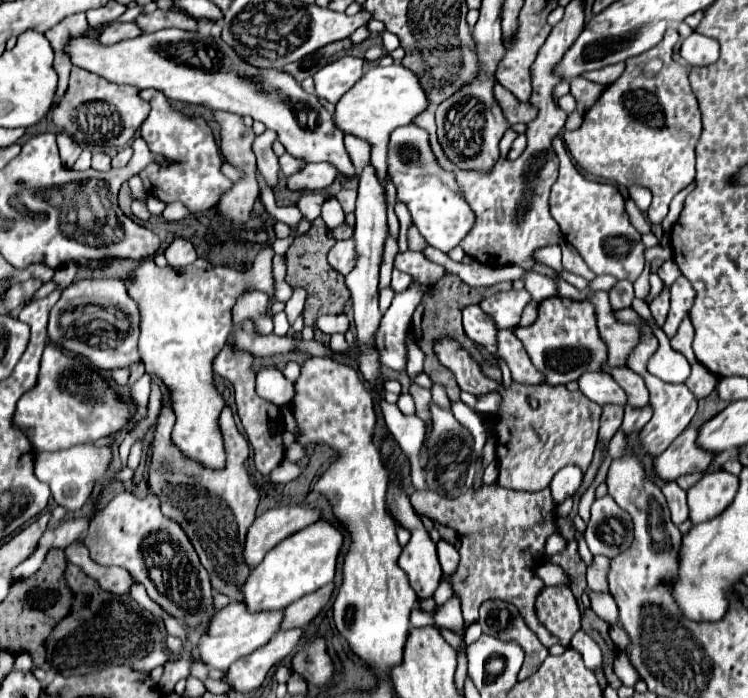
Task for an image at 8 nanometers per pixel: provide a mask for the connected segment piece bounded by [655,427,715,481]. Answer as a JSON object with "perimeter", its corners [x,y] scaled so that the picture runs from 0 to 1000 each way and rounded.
{"perimeter":[[[918,612],[878,658],[876,678],[889,689],[902,689],[918,678],[943,678],[953,663],[956,649],[932,638],[932,617]]]}

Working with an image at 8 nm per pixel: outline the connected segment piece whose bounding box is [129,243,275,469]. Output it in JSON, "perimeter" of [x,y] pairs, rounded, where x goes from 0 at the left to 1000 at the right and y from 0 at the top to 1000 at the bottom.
{"perimeter":[[[354,348],[330,391],[290,383],[274,371],[263,371],[250,383],[221,385],[205,374],[194,374],[180,388],[178,408],[172,411],[172,423],[189,443],[189,514],[197,534],[213,540],[226,557],[229,586],[237,597],[229,632],[247,658],[277,672],[301,669],[301,638],[293,615],[293,595],[301,574],[285,549],[285,514],[301,494],[311,460],[309,443],[325,417],[349,414],[368,431],[365,365],[362,348]]]}

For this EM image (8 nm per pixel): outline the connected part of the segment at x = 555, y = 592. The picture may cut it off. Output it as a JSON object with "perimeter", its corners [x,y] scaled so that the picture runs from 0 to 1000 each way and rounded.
{"perimeter":[[[729,841],[718,858],[721,890],[758,927],[777,898],[777,878],[761,841]]]}

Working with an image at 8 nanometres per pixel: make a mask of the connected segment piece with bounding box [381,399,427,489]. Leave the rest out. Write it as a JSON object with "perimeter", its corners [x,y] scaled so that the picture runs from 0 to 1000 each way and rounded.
{"perimeter":[[[515,572],[509,577],[509,589],[515,597],[515,609],[533,635],[539,652],[547,660],[549,669],[549,689],[555,701],[571,701],[568,695],[568,678],[560,660],[560,643],[568,626],[568,606],[556,593],[536,595],[533,583],[520,580]]]}

